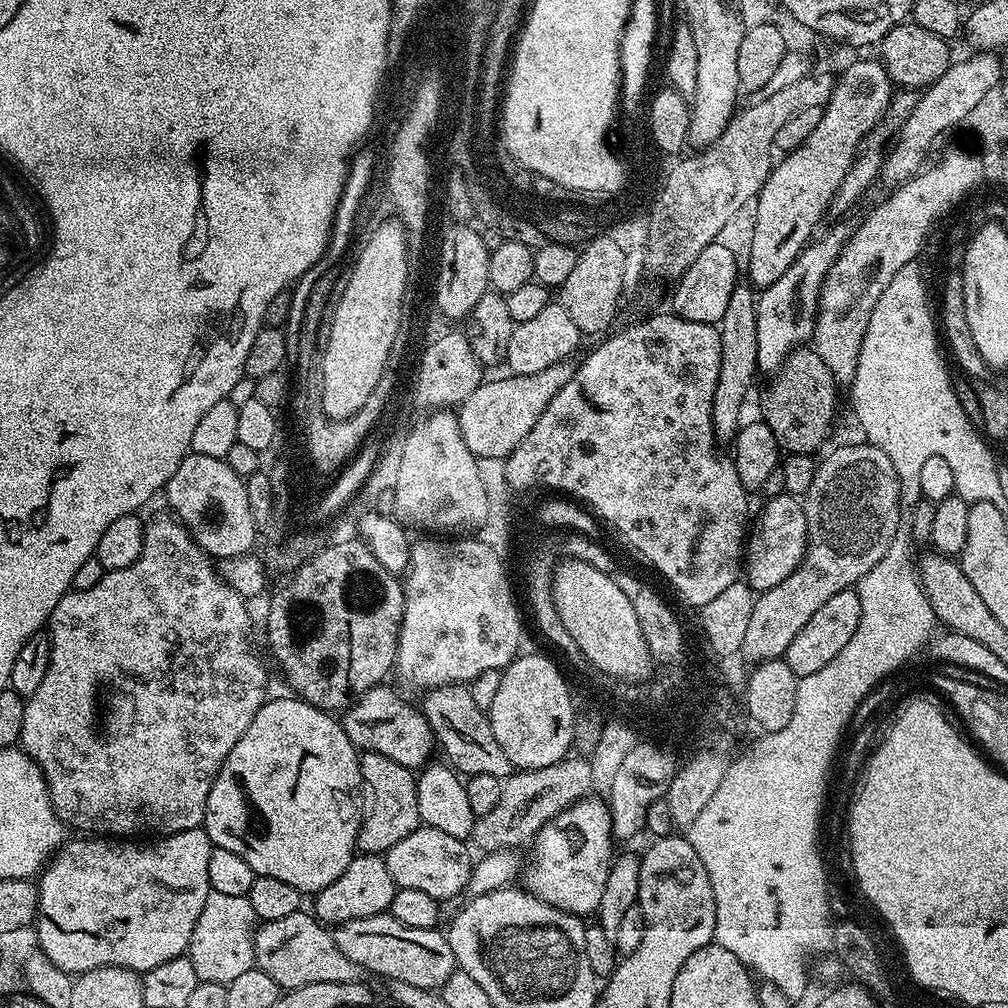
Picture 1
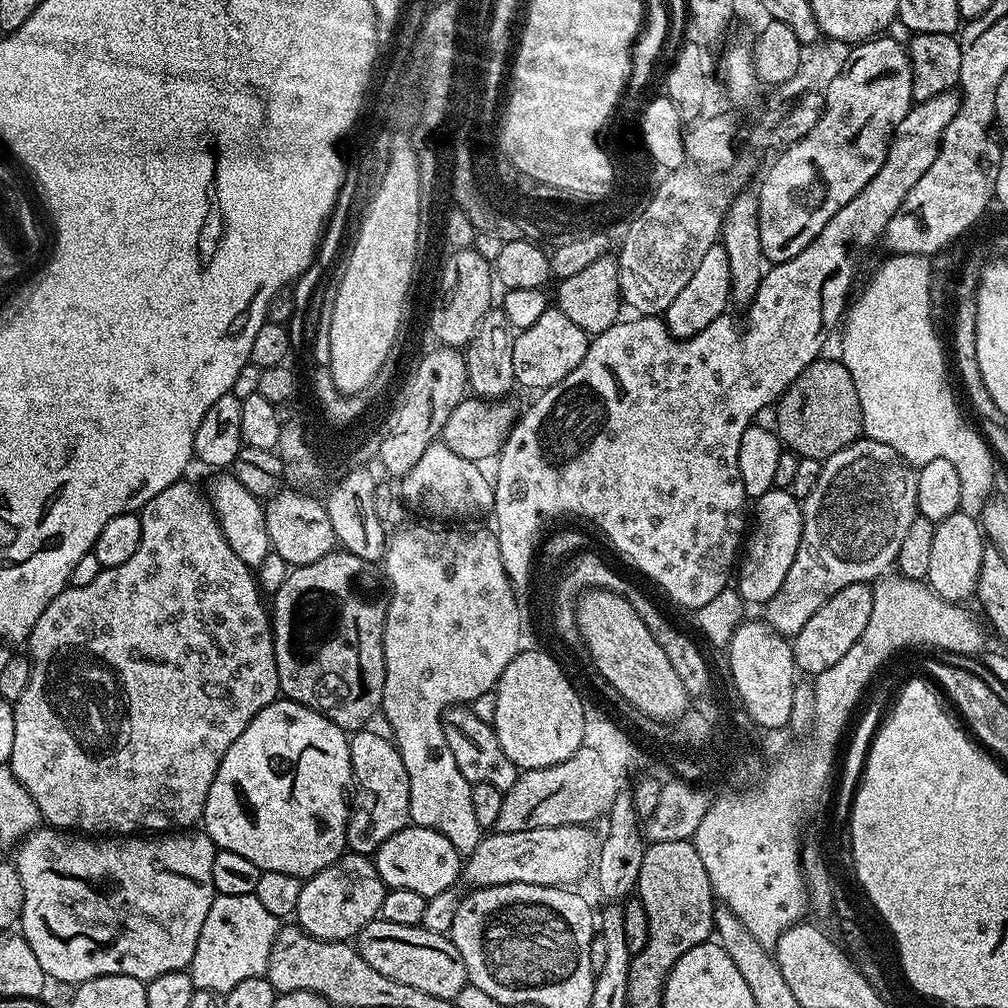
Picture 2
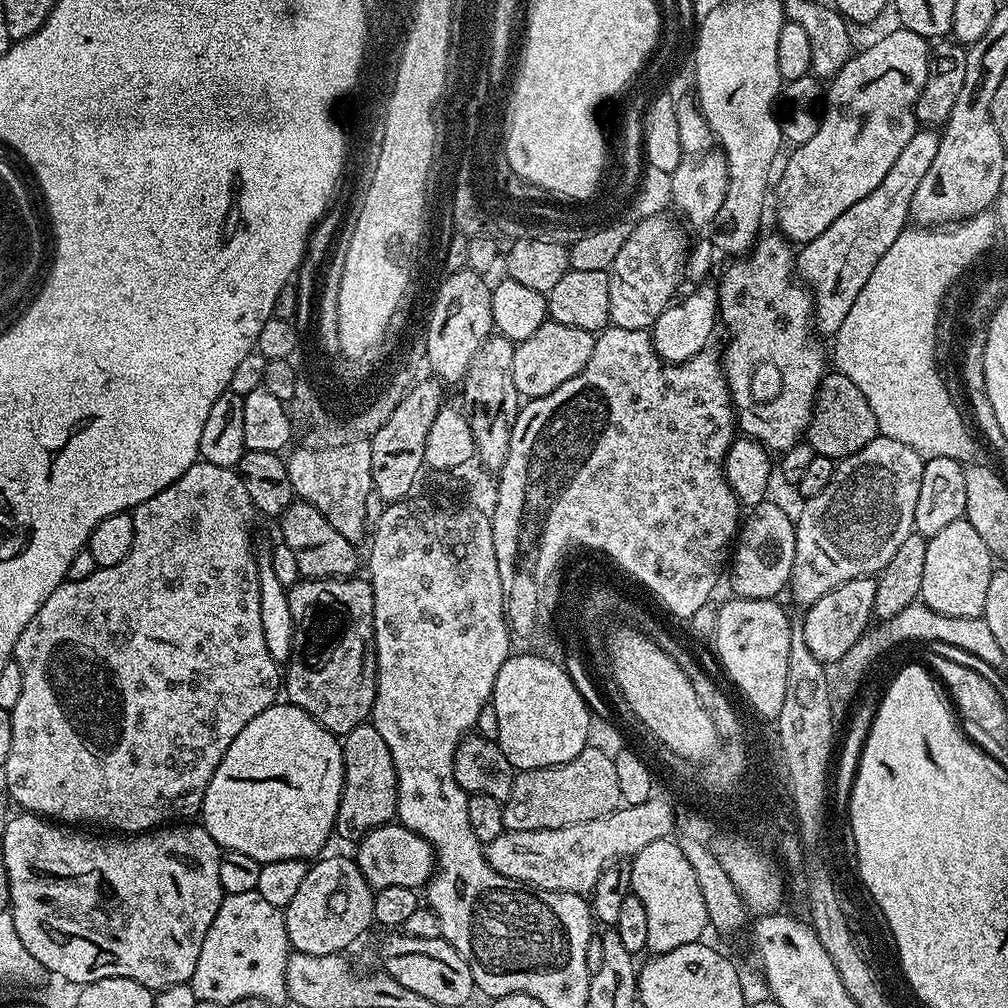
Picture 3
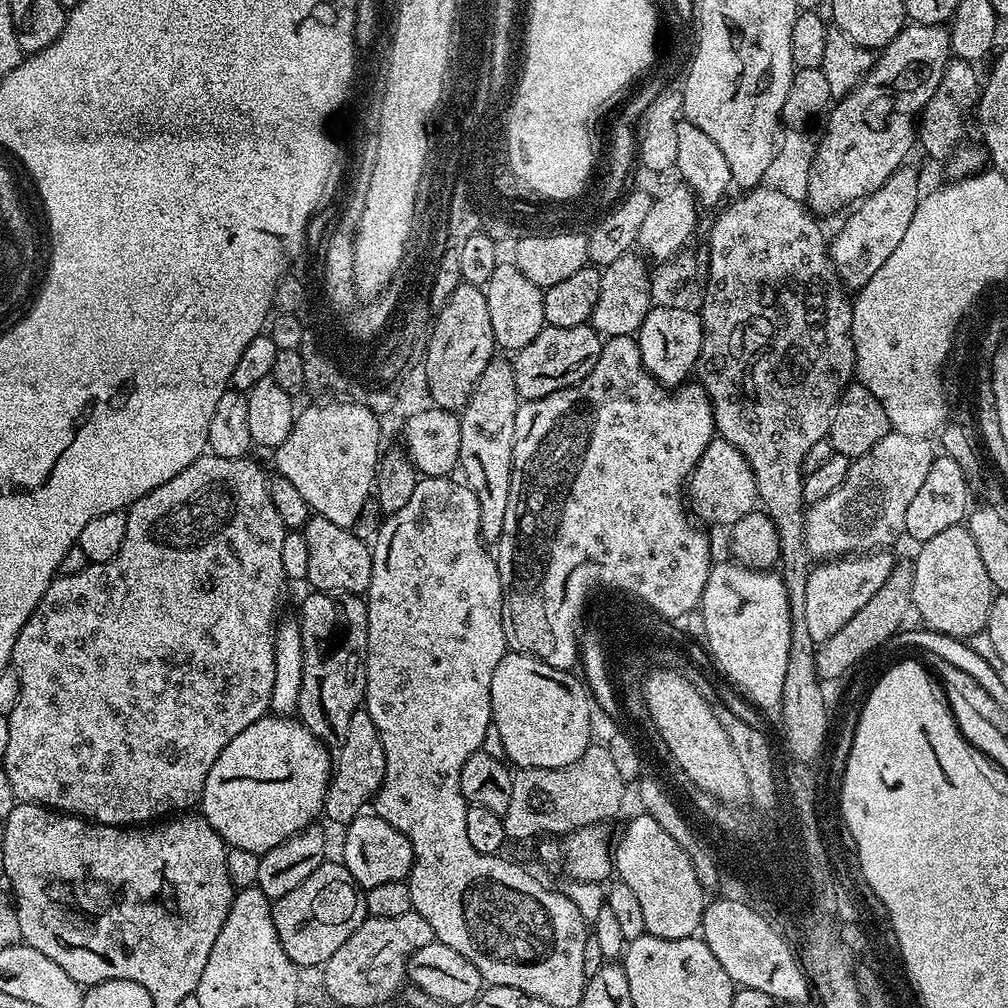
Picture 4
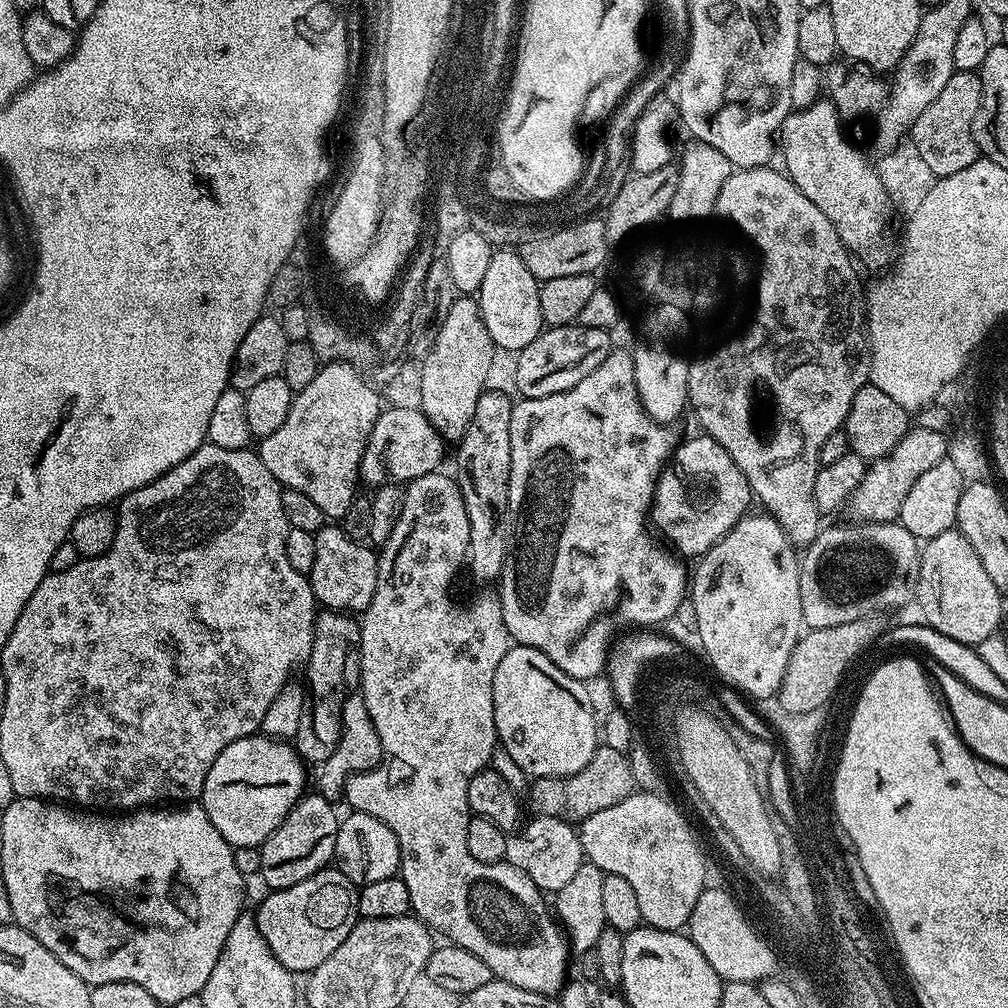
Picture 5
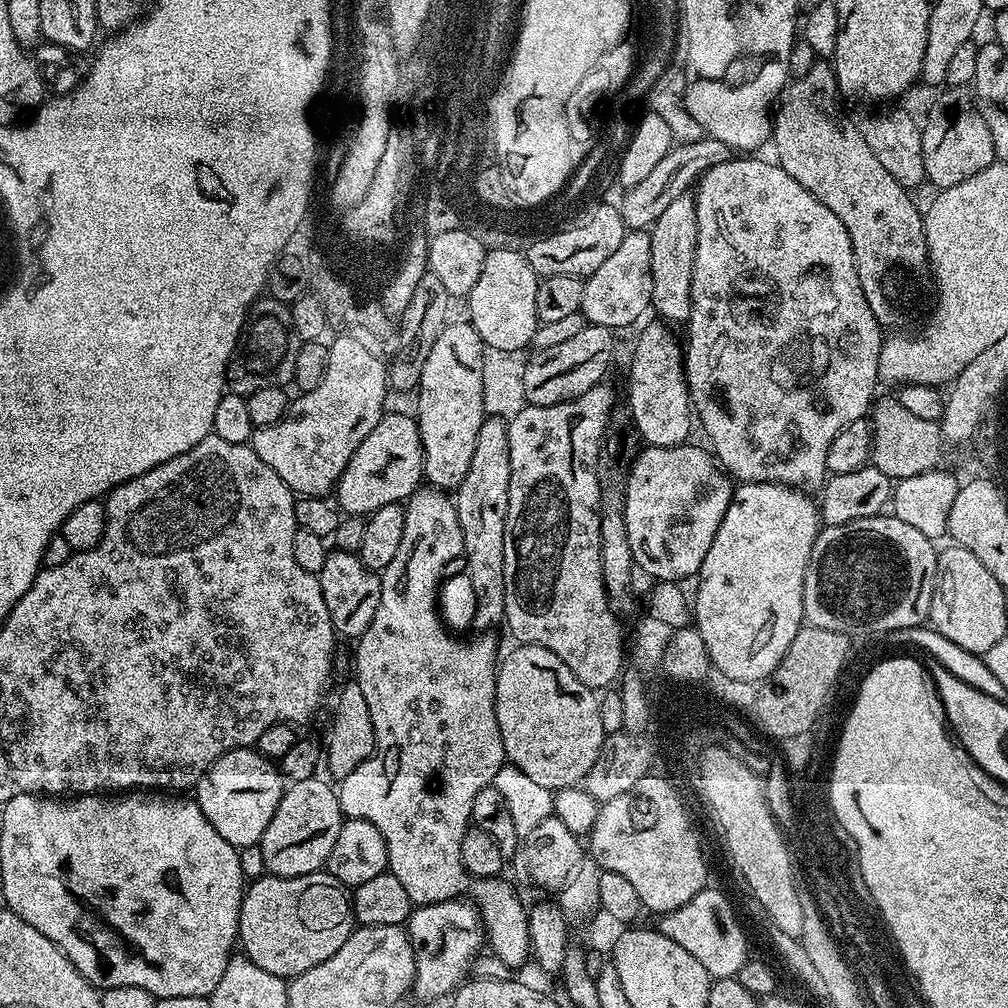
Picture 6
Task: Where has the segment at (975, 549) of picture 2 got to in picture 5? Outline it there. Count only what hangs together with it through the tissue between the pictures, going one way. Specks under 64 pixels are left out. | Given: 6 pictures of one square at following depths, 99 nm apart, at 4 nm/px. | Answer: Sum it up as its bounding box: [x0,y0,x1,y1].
[916,530,1005,646]

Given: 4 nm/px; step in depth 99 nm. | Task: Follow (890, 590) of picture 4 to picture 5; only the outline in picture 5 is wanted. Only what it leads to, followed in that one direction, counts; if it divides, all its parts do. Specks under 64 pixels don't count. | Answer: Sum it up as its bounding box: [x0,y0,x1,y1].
[780,618,880,710]

